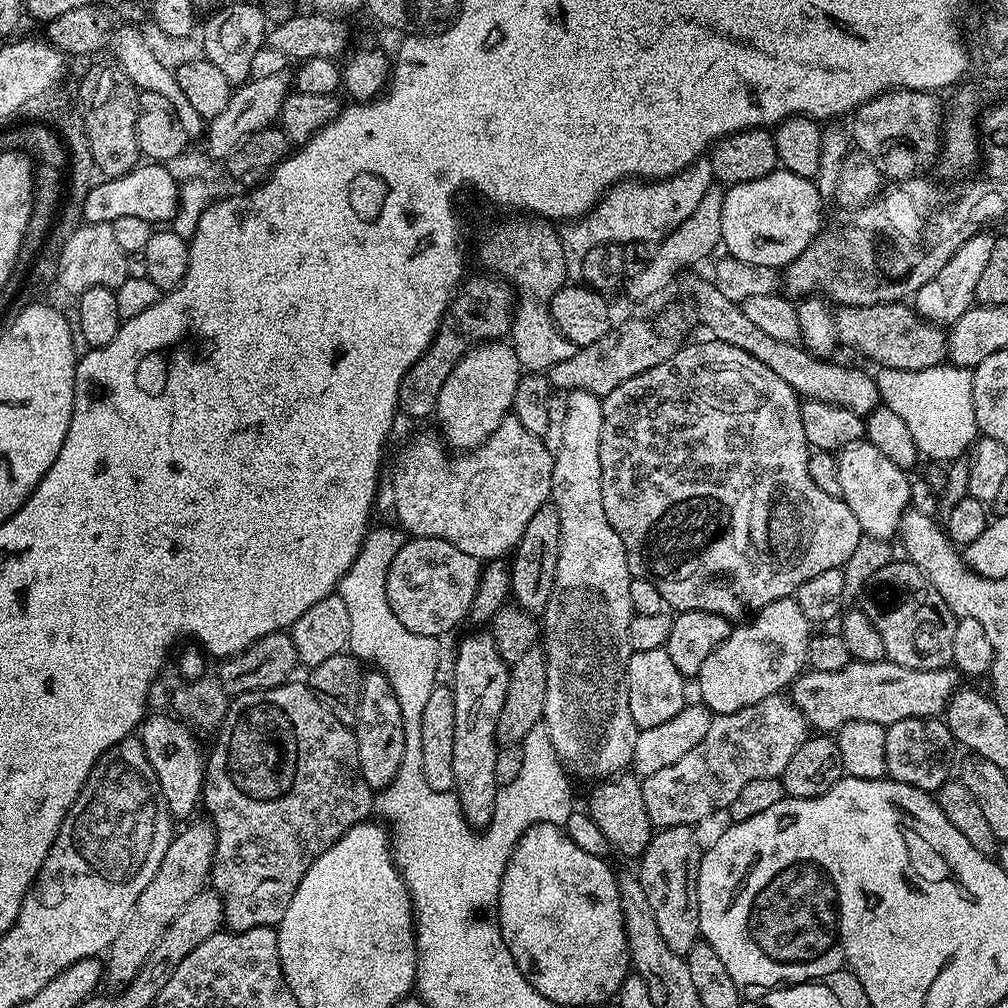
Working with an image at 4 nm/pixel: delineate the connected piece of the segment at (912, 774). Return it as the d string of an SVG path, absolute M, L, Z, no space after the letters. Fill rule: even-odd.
M903 719L887 725L885 736L885 766L889 779L912 785L929 794L939 791L949 779L956 741L943 719Z

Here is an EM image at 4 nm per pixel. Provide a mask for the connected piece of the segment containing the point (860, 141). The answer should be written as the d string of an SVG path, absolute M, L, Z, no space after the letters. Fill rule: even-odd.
M894 88L891 92L883 92L881 96L870 98L851 113L851 139L855 147L866 153L874 162L874 166L878 166L881 177L892 176L893 181L907 180L910 176L923 173L925 171L923 168L930 167L938 160L942 152L942 125L946 119L945 113L940 113L940 98L935 92Z

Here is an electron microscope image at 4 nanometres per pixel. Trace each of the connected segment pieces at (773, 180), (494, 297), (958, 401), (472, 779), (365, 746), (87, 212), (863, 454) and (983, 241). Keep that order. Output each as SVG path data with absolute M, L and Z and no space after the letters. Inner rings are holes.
M777 170L766 174L766 178L754 178L754 182L733 184L725 191L722 202L723 247L727 255L742 262L783 270L796 261L798 254L802 254L802 250L806 250L821 231L820 207L822 201L815 179L807 180L793 172Z
M483 274L465 279L452 297L452 303L440 319L440 329L432 339L428 350L414 362L414 366L400 383L398 394L399 411L412 416L420 422L423 416L431 417L436 411L438 394L442 390L442 382L450 378L450 370L461 360L471 348L489 340L507 337L512 331L514 315L514 292L507 280L492 274Z
M945 362L930 366L930 370L880 368L875 377L883 407L894 410L894 414L906 422L921 457L932 462L953 462L961 459L976 443L972 369Z
M491 635L468 636L456 652L450 687L454 694L454 789L464 817L477 830L487 828L494 818L498 785L494 778L498 714L506 702L509 665L498 654Z
M379 670L365 671L360 687L360 702L356 706L354 731L358 746L358 766L362 770L362 778L366 778L373 790L390 786L390 782L394 782L394 774L398 774L398 766L402 766L402 750L406 750L406 730L402 730L402 716L398 698L394 698L394 686L390 686L390 682Z
M141 162L126 174L108 178L87 195L83 211L85 221L99 224L137 216L154 226L167 225L176 214L180 194L180 184L168 168L171 167L160 162Z
M861 442L840 449L836 456L836 473L840 483L840 496L850 506L854 518L858 518L861 533L891 541L900 531L904 513L911 505L909 473L894 466L886 454L880 453L873 444Z
M988 230L974 234L974 238L966 238L966 242L962 242L962 246L954 250L950 262L946 262L946 266L942 266L942 270L938 270L938 274L934 274L934 278L930 278L930 282L926 282L926 286L922 286L922 290L916 292L916 313L923 320L941 326L950 326L955 320L962 318L962 314L966 314L966 310L977 303L978 277L986 267L991 252L994 251L995 241L996 236Z

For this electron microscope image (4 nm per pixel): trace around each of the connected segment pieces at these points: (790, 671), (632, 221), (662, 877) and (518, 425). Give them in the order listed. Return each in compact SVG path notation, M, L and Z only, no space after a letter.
M784 596L770 602L747 622L733 627L710 658L702 662L699 699L716 716L725 716L742 710L745 704L757 704L783 693L805 671L808 641L813 635L813 625L802 614L802 606L798 606L795 598Z
M701 158L678 175L668 176L666 179L642 181L629 178L615 184L601 196L587 215L561 227L560 241L568 276L574 280L582 278L581 270L586 255L590 254L590 250L594 250L595 246L625 246L632 242L659 243L694 214L695 207L702 202L706 190L713 187L714 179L711 161Z
M683 824L659 829L648 843L643 856L639 857L638 875L646 899L654 909L658 930L674 954L687 957L688 951L701 939L698 918L698 870L702 855L702 843L696 837L695 827Z
M505 418L485 444L475 450L453 455L456 457L451 460L445 445L435 435L418 436L401 454L396 473L390 479L396 495L396 520L399 527L412 536L433 536L450 542L458 546L458 550L463 550L481 562L499 560L515 553L516 543L522 538L522 530L526 530L526 522L534 518L538 506L549 503L552 494L554 454L544 445L543 439L530 434L522 422Z

